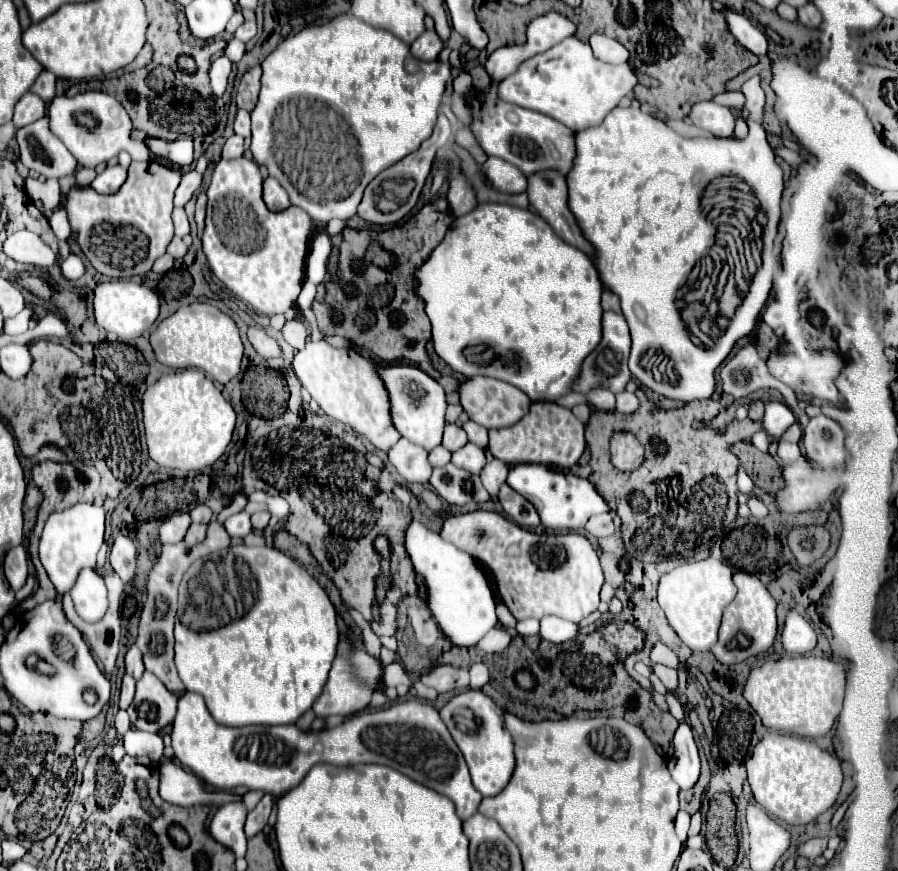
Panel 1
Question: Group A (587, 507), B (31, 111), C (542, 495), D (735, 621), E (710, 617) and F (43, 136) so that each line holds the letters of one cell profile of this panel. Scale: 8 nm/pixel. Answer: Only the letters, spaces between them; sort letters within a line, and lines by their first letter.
A C
B
D
E
F

